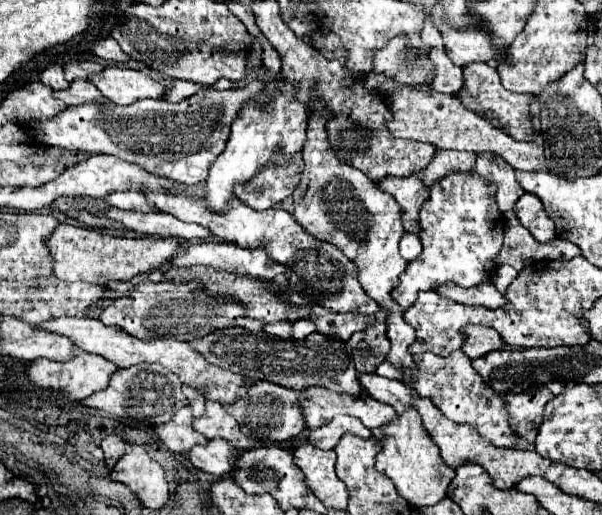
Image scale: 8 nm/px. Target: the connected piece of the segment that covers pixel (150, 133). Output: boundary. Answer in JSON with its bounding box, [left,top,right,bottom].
[31,80,267,186]

